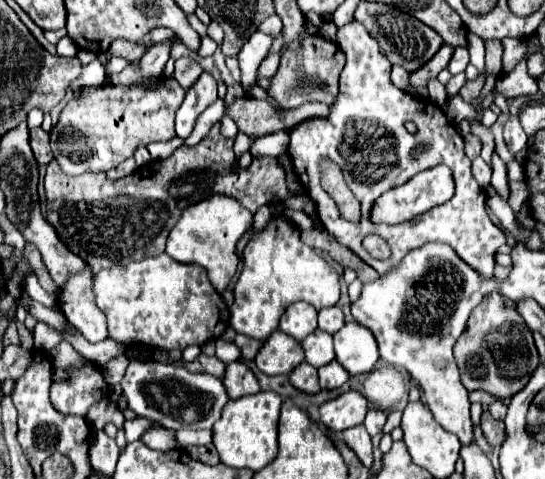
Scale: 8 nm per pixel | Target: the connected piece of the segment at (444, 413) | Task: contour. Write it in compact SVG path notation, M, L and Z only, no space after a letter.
M434 242L408 252L404 262L392 272L382 274L372 284L364 284L360 298L350 308L354 320L374 334L380 358L404 368L418 382L436 422L456 434L462 444L470 444L474 438L468 390L460 382L452 348L466 328L468 310L476 306L468 304L474 300L474 296L468 296L470 284L472 294L478 298L476 304L480 304L484 298L484 280L476 272L468 272L468 264L456 256L452 246Z

